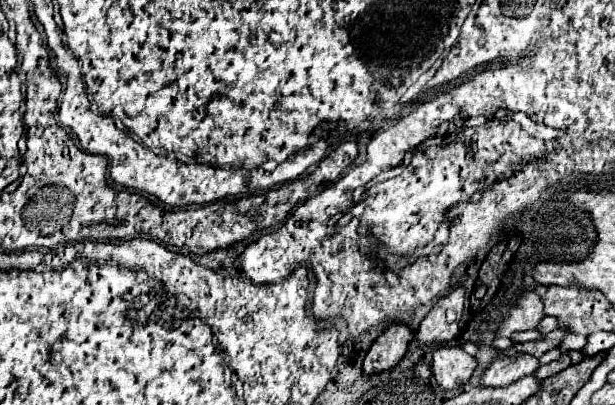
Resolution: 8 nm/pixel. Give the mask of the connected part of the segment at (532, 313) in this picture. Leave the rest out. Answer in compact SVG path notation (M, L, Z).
M526 292L498 328L498 336L512 336L516 332L538 328L544 316L544 304L540 296L536 292Z

